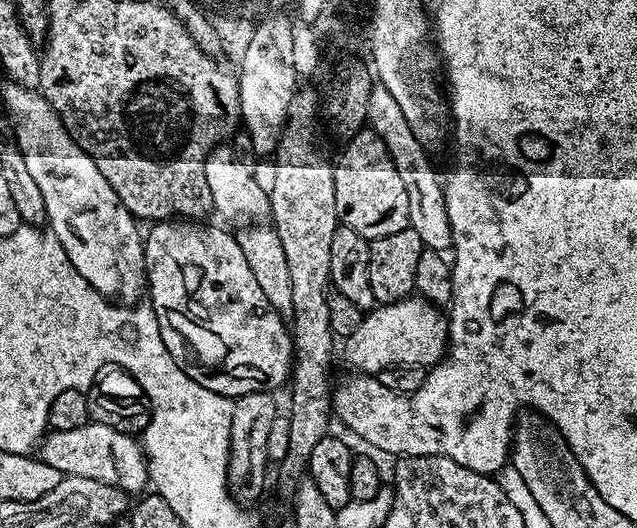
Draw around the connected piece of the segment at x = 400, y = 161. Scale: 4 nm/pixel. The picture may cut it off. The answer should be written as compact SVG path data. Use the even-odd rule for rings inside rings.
M378 83L372 84L371 94L367 100L366 120L370 128L385 143L401 179L405 183L405 191L409 191L409 219L410 228L421 235L424 246L435 250L437 253L446 254L452 248L451 228L449 227L449 215L445 207L443 198L443 187L441 177L435 174L435 169L431 166L431 161L427 158L428 150L413 135L405 115L401 112L401 106L397 104L397 99L385 91L385 87Z

